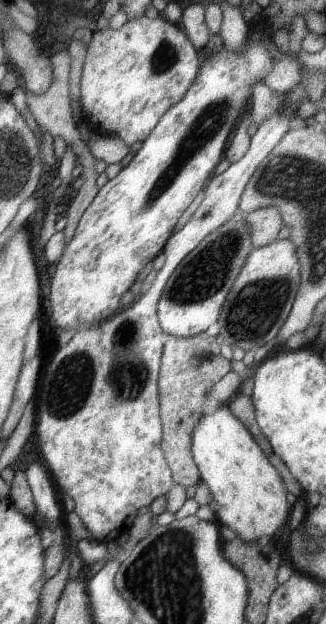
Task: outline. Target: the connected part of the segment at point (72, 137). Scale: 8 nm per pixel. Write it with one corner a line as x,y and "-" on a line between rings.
60,50
60,52
56,53
53,57
50,58
52,62
52,70
53,70
53,79
50,83
50,88
42,94
42,96
36,96
31,92
25,91
26,94
26,104
28,105
28,110
30,110
30,114
34,116
34,120
38,123
39,128
43,132
48,132
48,134
52,134
53,137
60,137
66,140
67,146
72,146
72,152
76,154
76,158
80,160
80,164
83,166
83,173
81,176
85,180
85,184
80,188
78,194
72,203
70,204
70,208
66,213
66,228
63,232
66,234
66,245
69,240
72,238
72,234
75,232
78,221
90,203
96,198
96,195
99,193
100,188
96,185
96,178
98,178
99,174
96,172
94,165
96,164
96,158
92,154
90,147
87,146
86,142
82,141
82,136
80,136
80,132
78,131
77,124
74,122
72,118
73,112
71,111
70,106
70,86
68,84
68,78
70,74
70,54
68,50

